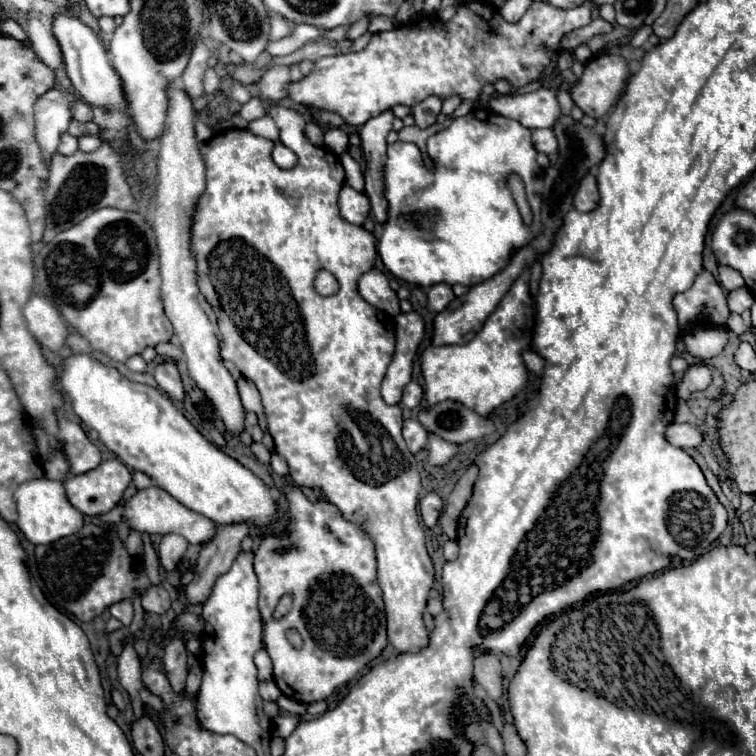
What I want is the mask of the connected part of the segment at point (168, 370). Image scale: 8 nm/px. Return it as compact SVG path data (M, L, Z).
M163 362L155 368L155 382L159 384L159 390L165 392L171 400L183 402L183 382L179 378L177 366L173 362Z

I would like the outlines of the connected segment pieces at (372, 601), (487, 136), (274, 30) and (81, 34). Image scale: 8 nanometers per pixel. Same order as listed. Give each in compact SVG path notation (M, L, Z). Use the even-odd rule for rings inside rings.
M287 486L287 488L285 488L285 494L287 494L287 500L289 500L289 516L293 518L289 536L285 536L285 538L267 536L267 538L263 538L259 550L255 552L255 574L259 583L258 609L261 618L263 618L263 644L265 644L267 652L269 652L269 656L271 656L271 660L273 660L275 684L279 686L279 690L281 690L287 698L293 698L293 700L297 700L297 702L301 702L301 704L313 704L313 702L319 702L319 700L329 698L339 686L351 682L351 680L359 674L359 670L363 670L373 658L377 658L377 656L383 652L383 648L387 646L385 606L383 606L383 598L381 598L381 588L379 588L379 584L377 584L377 580L375 580L375 546L371 544L371 540L367 540L367 536L363 536L361 528L355 528L355 524L343 520L343 516L339 516L339 510L337 510L331 502L327 502L327 500L321 500L319 504L311 504L311 502L305 498L305 494L303 494L297 486ZM281 548L285 548L285 554L279 554L279 552L277 552L277 550L281 550ZM283 594L293 594L293 608L291 608L289 614L285 614L283 618L275 620L275 618L273 618L273 610L275 610L275 606L277 606L277 602L279 602L279 598L281 598ZM289 628L297 628L297 630L299 630L299 634L301 634L301 638L303 638L303 646L301 646L301 648L293 648L293 646L289 644L289 640L285 638L285 632L287 632Z
M477 108L467 116L455 118L447 128L427 138L427 152L435 162L435 170L429 172L423 166L421 152L415 144L395 142L387 148L387 162L383 166L383 182L385 182L385 198L389 218L383 228L383 236L379 240L379 256L385 268L409 282L419 286L433 284L463 284L475 286L479 282L489 280L497 272L501 272L509 260L511 252L525 246L531 238L541 232L541 192L543 192L543 170L535 162L537 150L531 142L531 130L523 128L517 120L499 116L487 108ZM507 172L519 172L525 182L527 198L533 210L531 226L523 224L519 210L515 208L515 200L511 200L511 192L507 188Z
M273 14L269 18L269 24L271 24L269 40L281 40L281 38L285 38L285 36L291 34L291 24L283 16L279 16L279 14Z
M61 12L53 18L53 34L61 46L61 52L63 52L67 76L73 82L75 90L81 94L81 98L91 106L127 110L127 102L123 96L123 86L121 86L119 74L111 68L107 52L105 52L103 44L97 40L95 32L89 26L85 26L71 12Z

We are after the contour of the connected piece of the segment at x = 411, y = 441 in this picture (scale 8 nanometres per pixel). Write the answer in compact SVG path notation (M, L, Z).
M405 420L403 424L403 438L407 442L407 448L417 454L419 450L423 450L429 442L429 434L427 430L421 426L419 420Z

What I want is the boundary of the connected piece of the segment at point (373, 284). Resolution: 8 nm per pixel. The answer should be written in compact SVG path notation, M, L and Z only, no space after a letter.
M369 270L359 278L359 294L377 310L387 312L391 316L397 316L399 310L399 298L391 290L387 276L381 270Z

